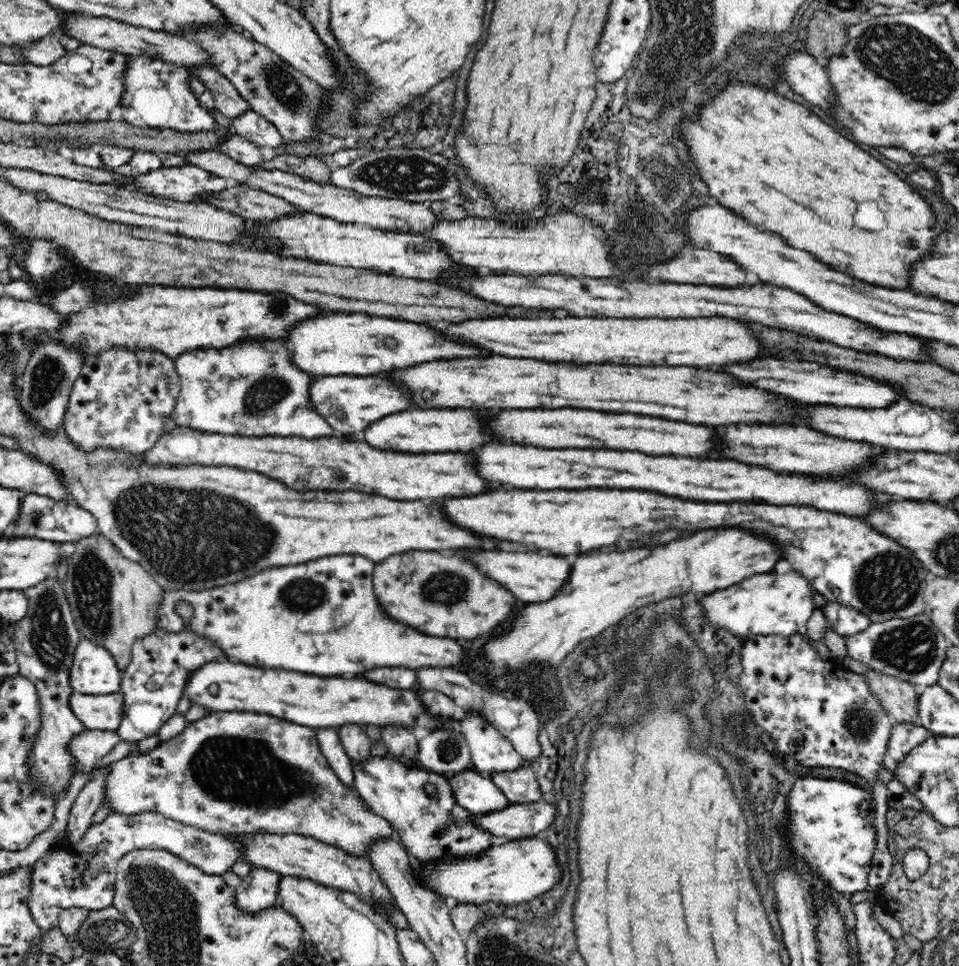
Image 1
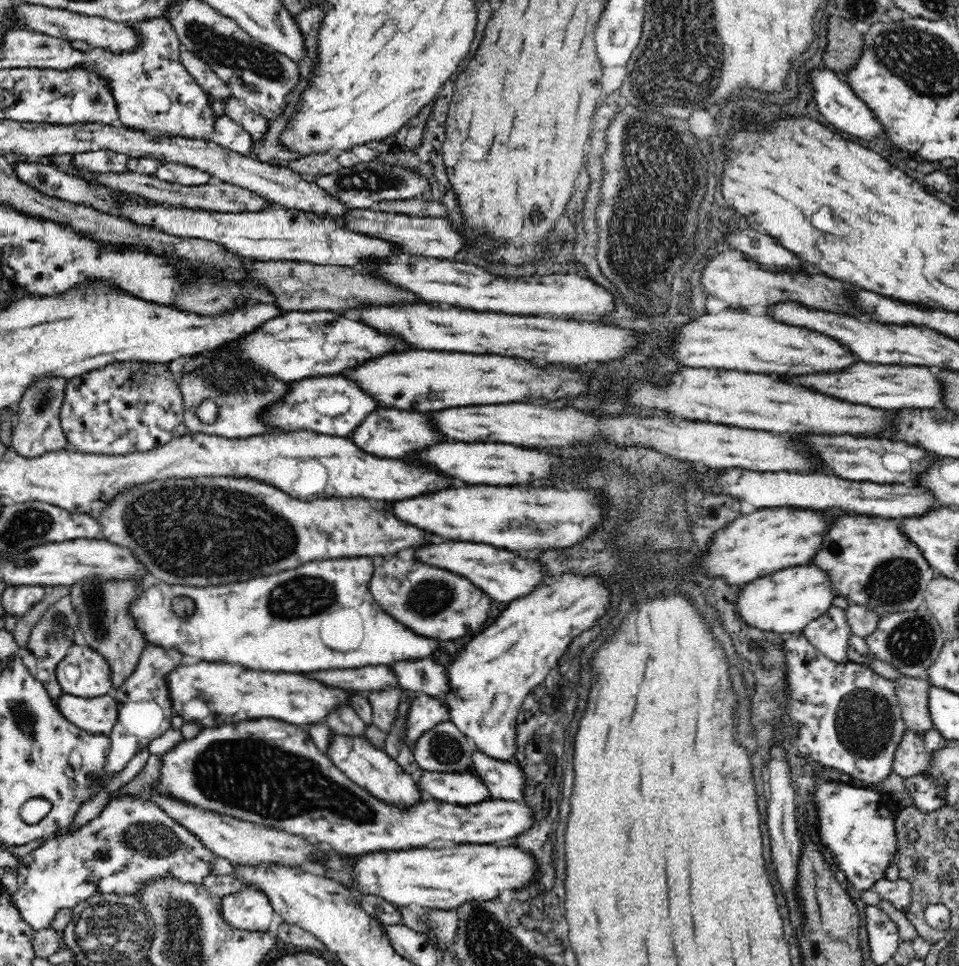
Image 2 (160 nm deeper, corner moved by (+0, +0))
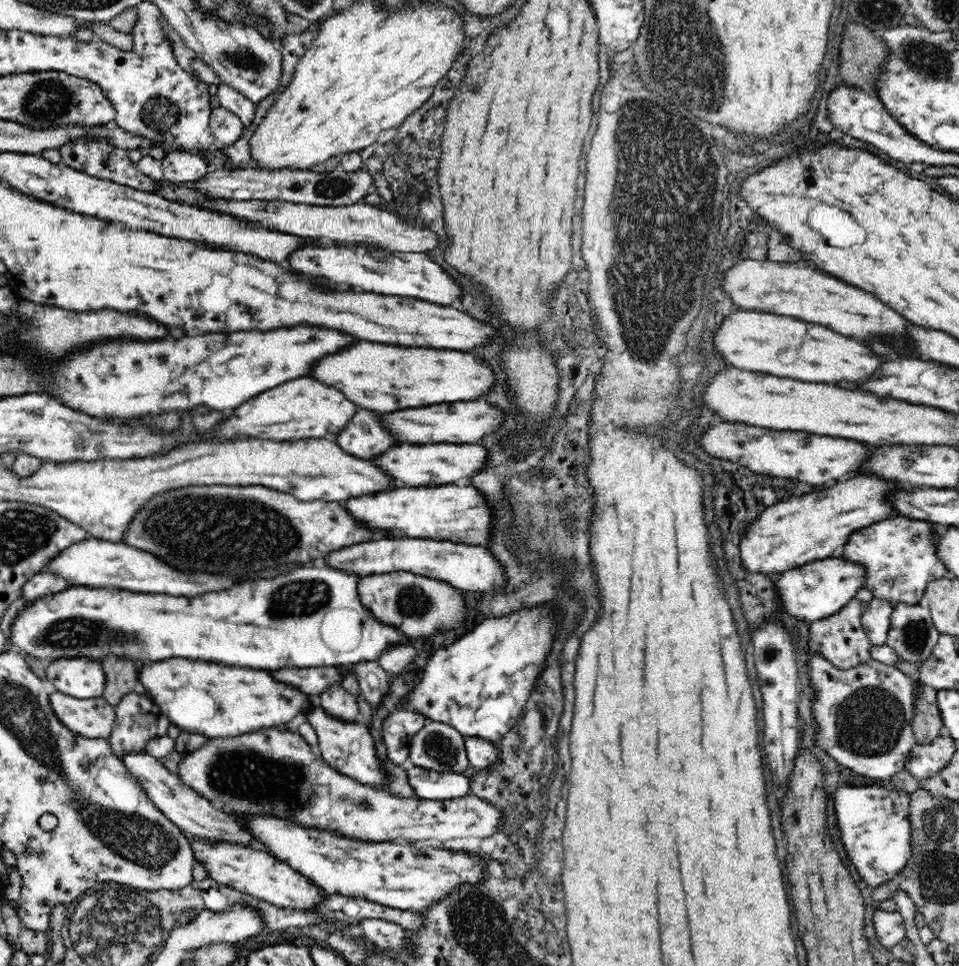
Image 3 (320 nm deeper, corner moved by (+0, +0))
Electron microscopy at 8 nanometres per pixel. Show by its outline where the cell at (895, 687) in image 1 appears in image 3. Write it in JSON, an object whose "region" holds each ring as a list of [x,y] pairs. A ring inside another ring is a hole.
{"region":[[[920,682],[920,697],[914,702],[912,728],[916,742],[926,744],[940,736],[943,722],[939,714],[935,688]]]}

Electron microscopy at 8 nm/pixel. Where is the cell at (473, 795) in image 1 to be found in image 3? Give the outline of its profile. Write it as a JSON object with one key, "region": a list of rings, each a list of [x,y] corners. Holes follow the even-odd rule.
{"region":[[[410,764],[407,772],[410,787],[420,799],[450,800],[470,795],[468,773],[436,772]]]}

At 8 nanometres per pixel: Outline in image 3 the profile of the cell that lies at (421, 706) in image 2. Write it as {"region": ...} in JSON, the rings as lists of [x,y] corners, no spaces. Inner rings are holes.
{"region":[[[398,708],[392,711],[384,720],[381,726],[382,738],[386,754],[392,763],[398,766],[409,765],[410,743],[413,736],[424,726],[426,718],[423,714],[408,708]]]}

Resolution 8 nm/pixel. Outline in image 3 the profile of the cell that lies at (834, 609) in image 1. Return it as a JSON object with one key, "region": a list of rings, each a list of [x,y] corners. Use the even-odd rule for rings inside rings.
{"region":[[[873,598],[863,607],[860,617],[863,630],[873,644],[883,645],[886,641],[887,629],[890,628],[890,616],[893,604],[884,599]]]}

